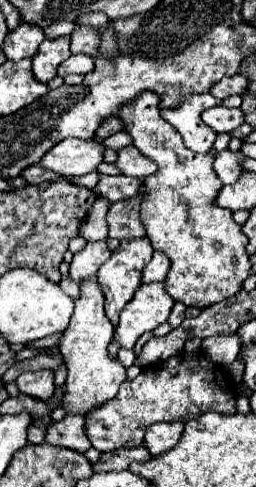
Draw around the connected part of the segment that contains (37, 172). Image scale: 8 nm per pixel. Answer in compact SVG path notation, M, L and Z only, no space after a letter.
M28 167L28 171L24 171L22 175L30 185L38 185L38 183L46 183L46 181L58 181L62 175L54 173L54 171L48 171L44 167Z

